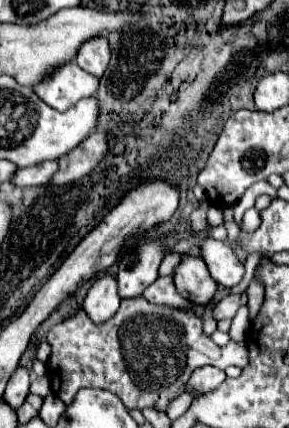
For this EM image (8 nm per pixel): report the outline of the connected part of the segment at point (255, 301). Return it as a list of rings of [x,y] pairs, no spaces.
[[[251,281],[249,289],[247,289],[247,295],[249,295],[247,307],[249,307],[249,323],[251,323],[251,321],[257,317],[261,305],[263,305],[263,285]]]

